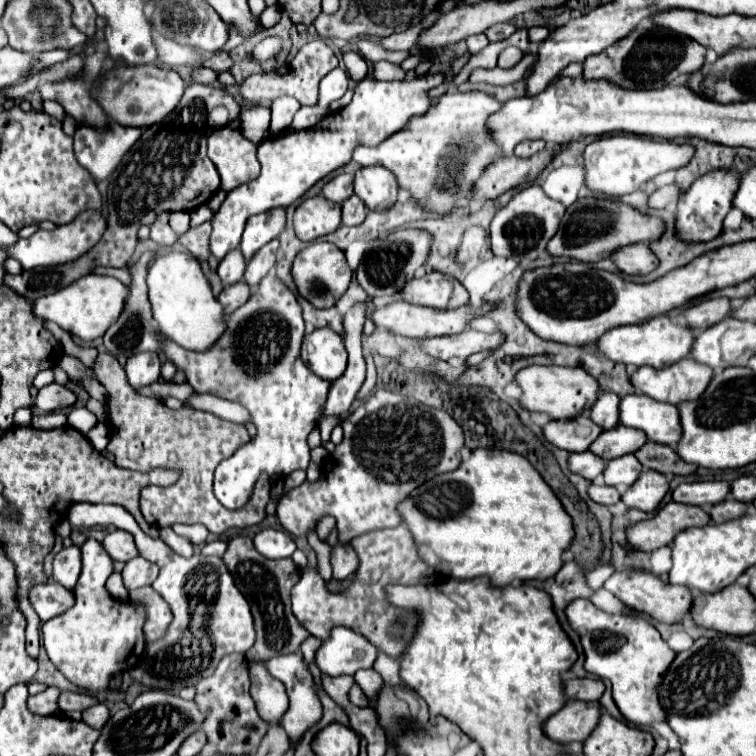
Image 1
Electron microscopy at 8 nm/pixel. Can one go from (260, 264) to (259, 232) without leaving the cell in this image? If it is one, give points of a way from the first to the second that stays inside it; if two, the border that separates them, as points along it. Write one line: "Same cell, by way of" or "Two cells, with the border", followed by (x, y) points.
Two cells, with the border (247, 263), (256, 255), (256, 252), (260, 251), (260, 248), (263, 248), (266, 244), (268, 244), (268, 242), (271, 242), (272, 240), (279, 239)

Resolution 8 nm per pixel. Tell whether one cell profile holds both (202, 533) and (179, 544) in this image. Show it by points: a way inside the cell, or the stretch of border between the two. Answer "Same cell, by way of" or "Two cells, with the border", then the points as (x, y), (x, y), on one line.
Two cells, with the border (172, 527), (173, 531), (176, 534), (188, 537), (195, 544), (195, 547), (197, 549)

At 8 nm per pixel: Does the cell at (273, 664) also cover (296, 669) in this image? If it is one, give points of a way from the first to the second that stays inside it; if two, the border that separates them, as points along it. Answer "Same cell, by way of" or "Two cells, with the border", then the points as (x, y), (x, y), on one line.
Same cell, by way of (285, 666)

